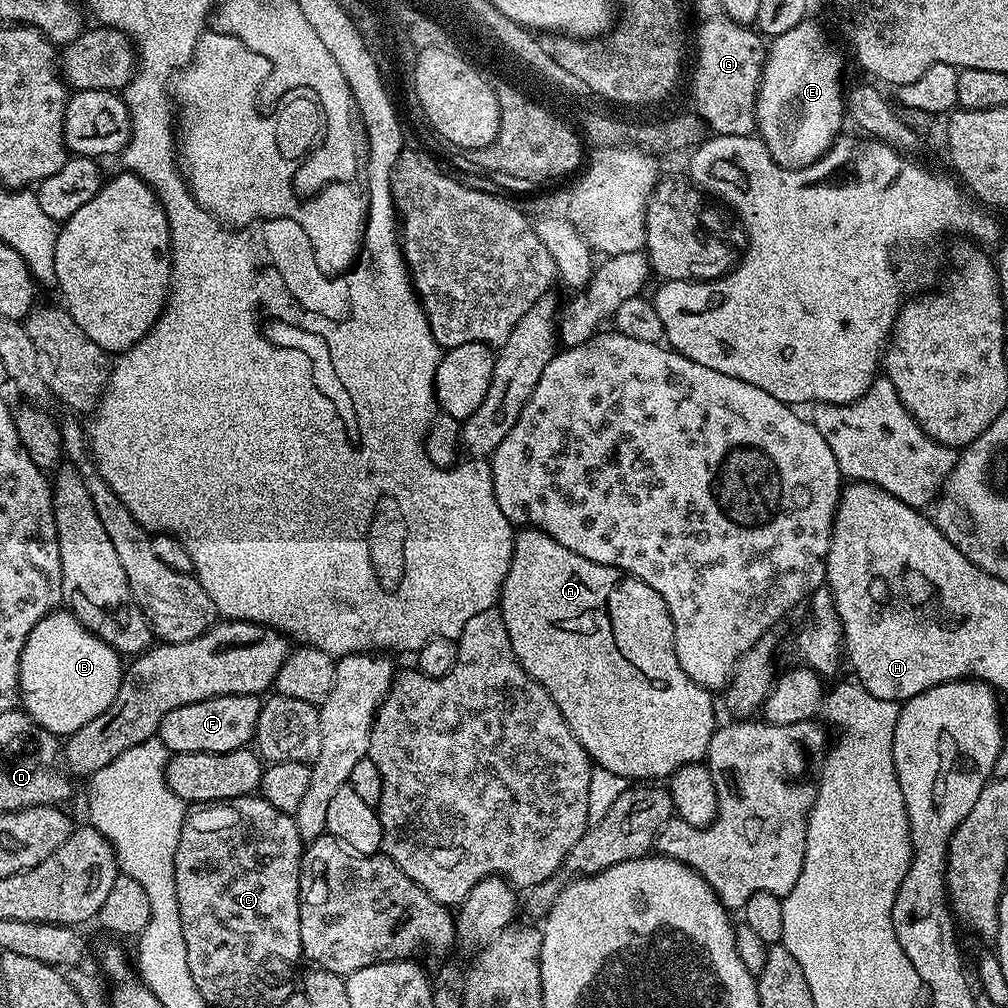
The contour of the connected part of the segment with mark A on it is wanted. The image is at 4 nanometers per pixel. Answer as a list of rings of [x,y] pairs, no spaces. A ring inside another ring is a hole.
[[[521,527],[515,533],[515,538],[510,570],[506,574],[506,582],[502,582],[498,601],[500,617],[502,622],[506,622],[506,634],[510,634],[510,646],[514,650],[516,661],[520,663],[525,674],[534,678],[544,687],[546,694],[554,698],[558,710],[562,710],[562,718],[566,718],[574,738],[582,742],[593,765],[610,770],[610,774],[618,774],[629,782],[660,782],[672,777],[682,766],[701,763],[708,755],[710,738],[718,727],[716,708],[712,705],[714,696],[708,689],[698,686],[698,682],[694,682],[694,678],[690,678],[686,670],[682,670],[676,653],[676,624],[670,618],[670,610],[666,602],[662,602],[662,594],[658,594],[658,590],[646,586],[646,582],[631,576],[621,568],[590,562],[590,558],[582,558],[582,554],[574,554],[574,550],[566,550],[562,542],[554,542],[550,534],[537,528]]]

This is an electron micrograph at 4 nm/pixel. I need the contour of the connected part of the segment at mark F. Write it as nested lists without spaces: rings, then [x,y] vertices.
[[[215,696],[190,706],[178,706],[162,718],[158,739],[168,745],[169,753],[233,752],[247,745],[256,735],[258,700],[255,696]]]

